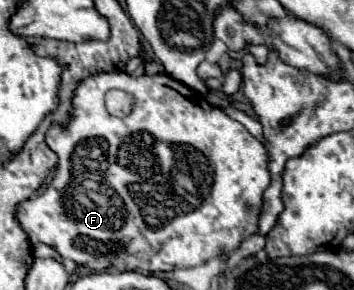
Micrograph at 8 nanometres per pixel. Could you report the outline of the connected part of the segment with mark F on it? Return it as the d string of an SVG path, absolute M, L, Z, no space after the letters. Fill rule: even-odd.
M108 72L108 74L96 74L96 76L86 78L84 82L78 84L78 90L74 94L74 112L72 112L72 120L70 120L68 128L52 126L46 134L46 144L58 154L58 166L56 166L52 182L38 196L20 202L18 210L16 210L16 218L22 224L22 228L28 234L32 244L44 242L44 244L56 248L56 252L62 258L70 258L80 266L88 266L92 270L106 270L106 268L114 266L116 270L142 270L142 272L150 272L150 274L170 272L174 268L194 268L194 266L206 264L212 258L218 258L224 250L228 250L228 252L236 250L244 238L258 232L262 194L270 186L270 170L268 170L270 158L268 158L266 146L262 142L258 142L240 122L232 120L224 110L220 110L212 104L208 106L208 100L204 96L200 96L198 92L192 92L182 82L168 78L168 74L156 74L156 76L144 74L138 78L132 78L126 72ZM112 88L124 90L134 98L132 110L124 118L112 116L104 106L104 94Z

